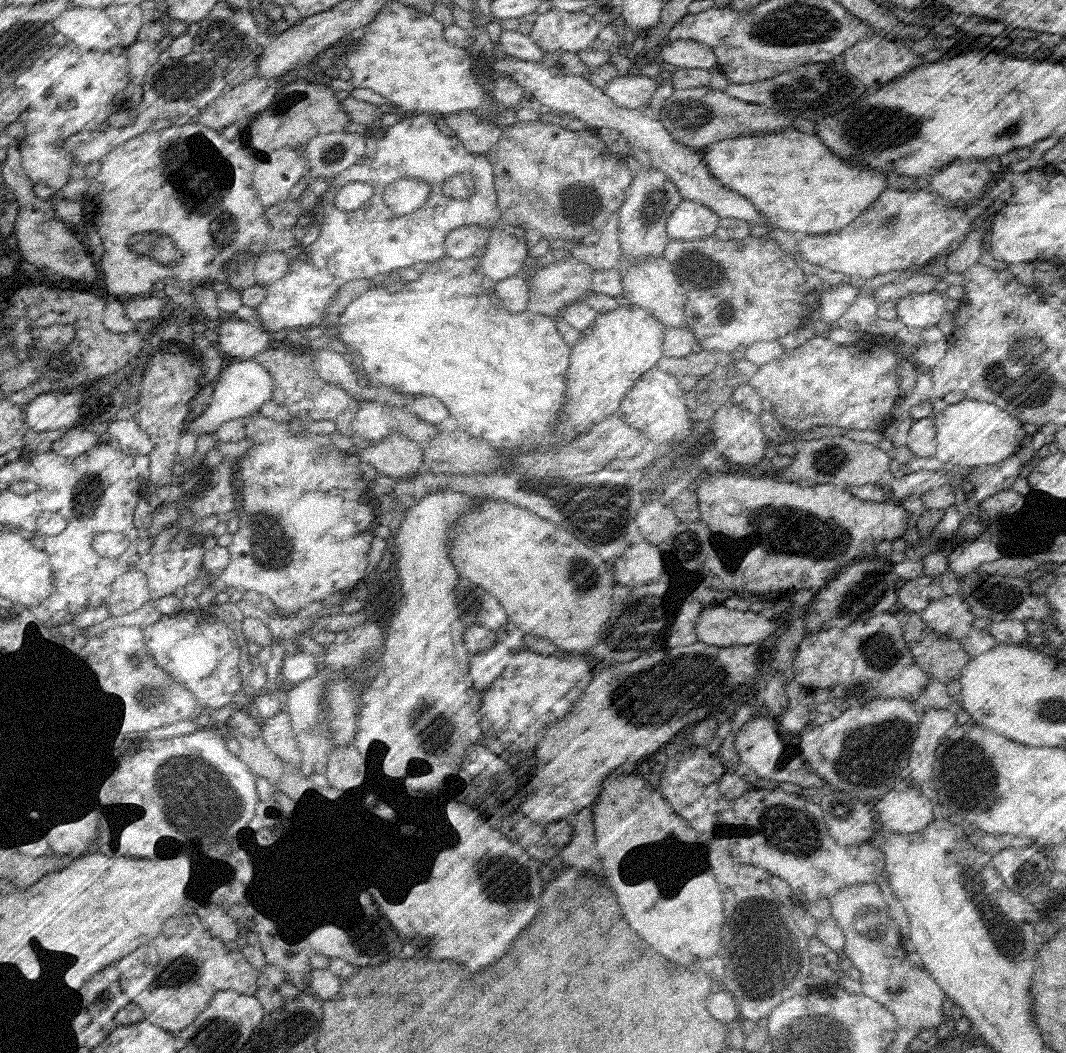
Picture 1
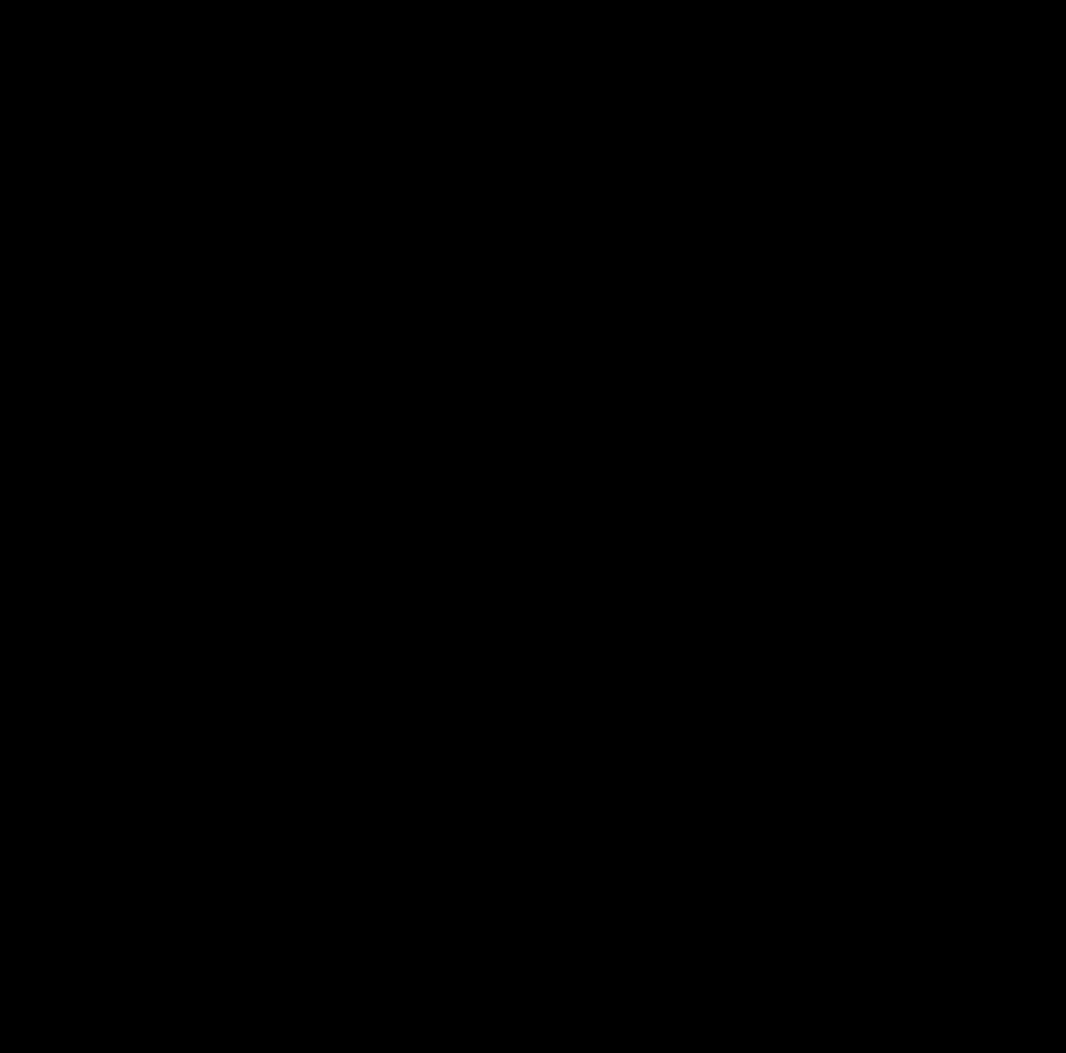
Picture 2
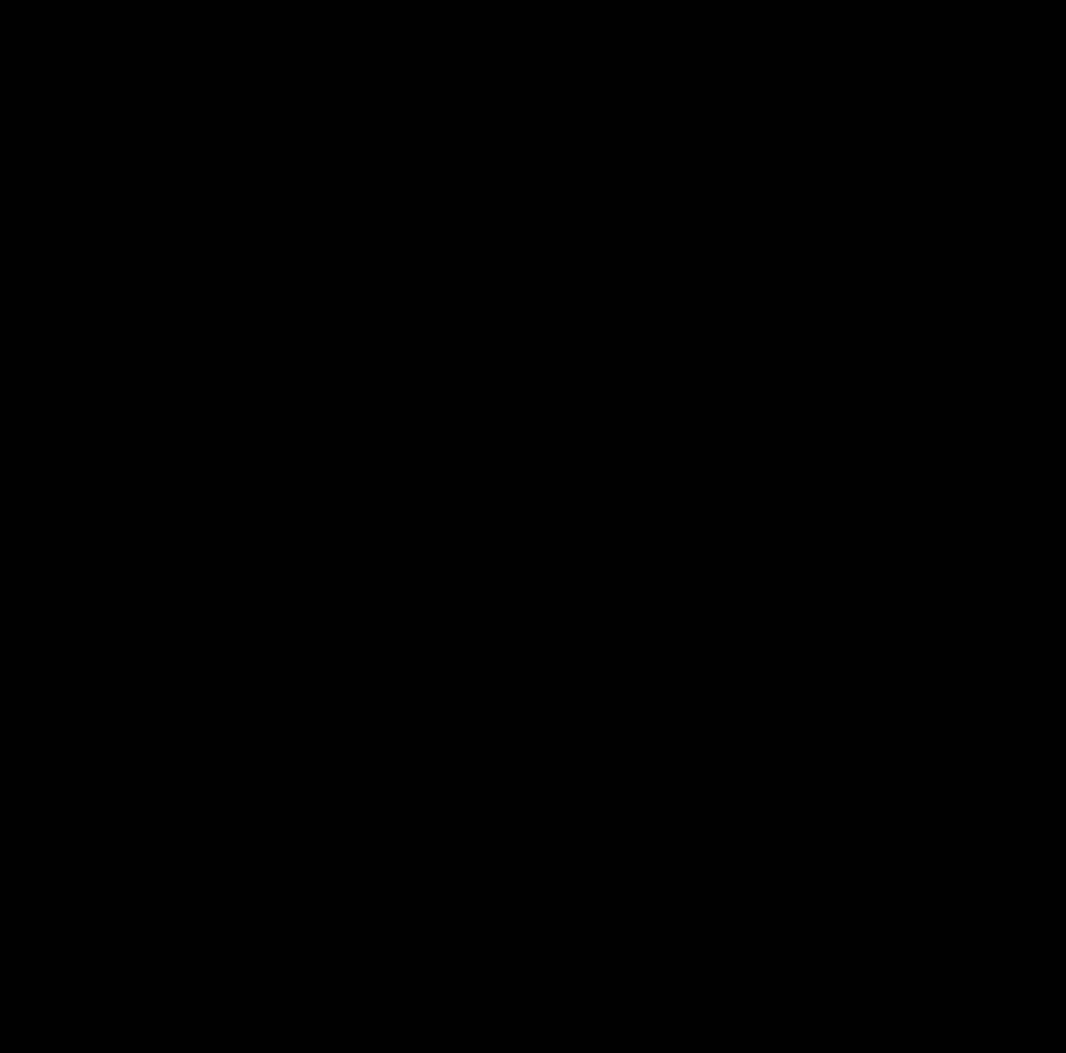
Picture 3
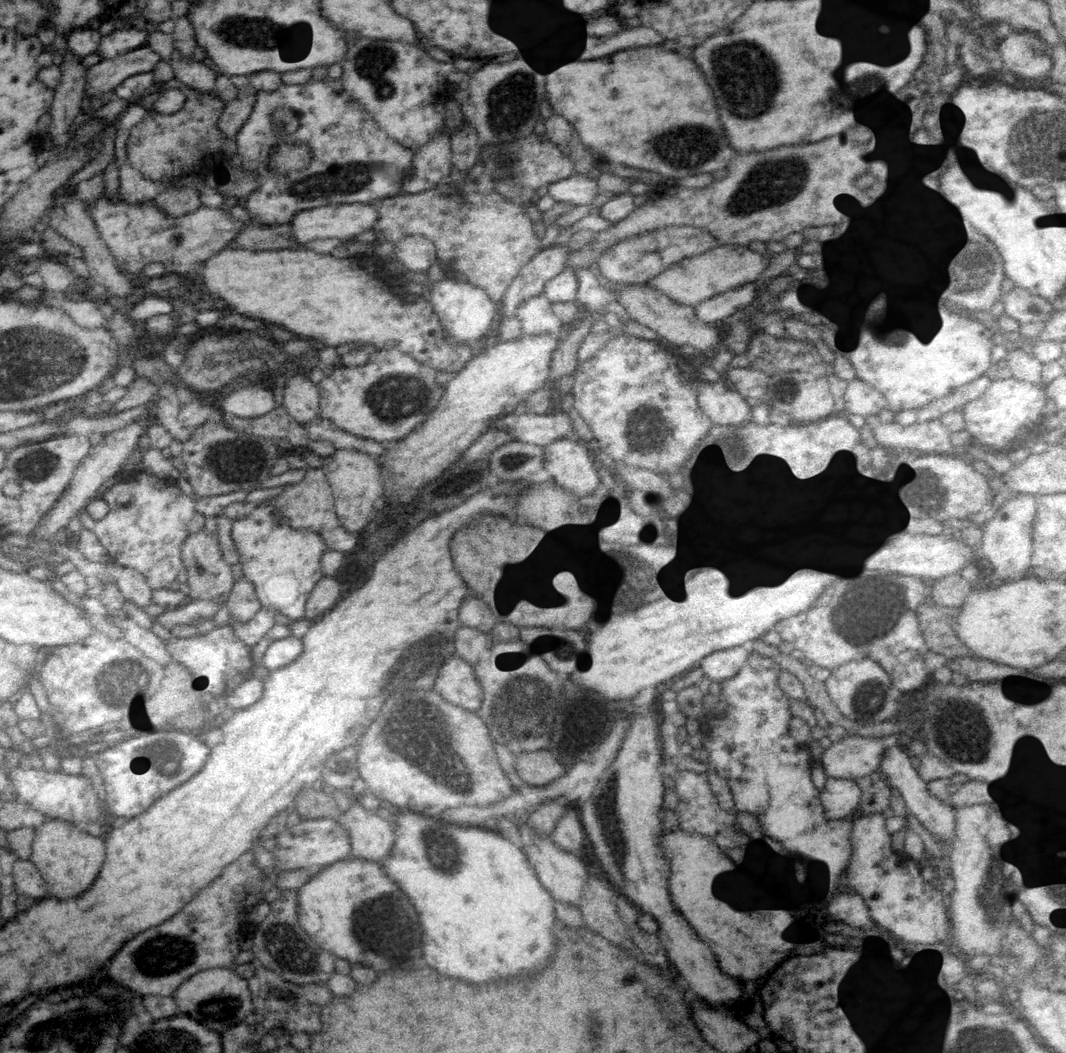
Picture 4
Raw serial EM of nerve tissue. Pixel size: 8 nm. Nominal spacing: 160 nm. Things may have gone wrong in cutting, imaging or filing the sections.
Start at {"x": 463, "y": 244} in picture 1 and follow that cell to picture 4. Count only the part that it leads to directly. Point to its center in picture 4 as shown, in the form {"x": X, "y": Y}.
{"x": 340, "y": 222}

